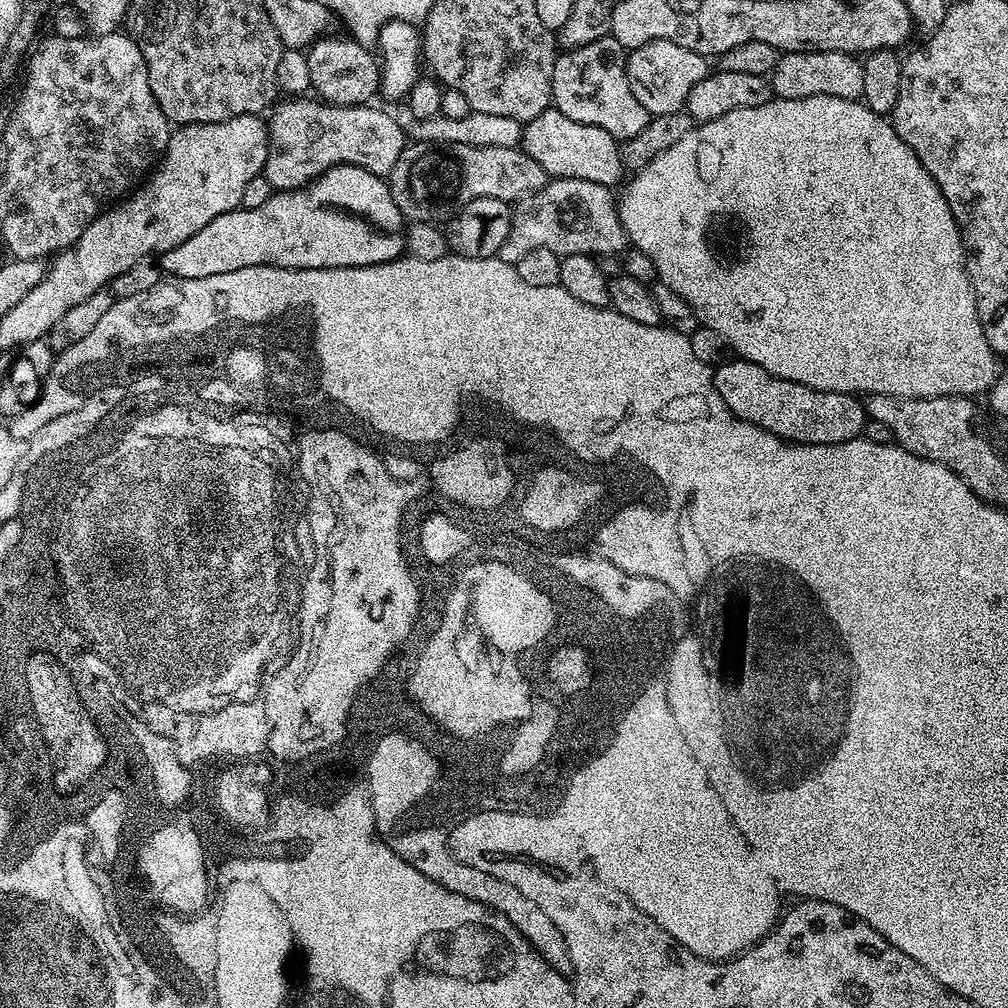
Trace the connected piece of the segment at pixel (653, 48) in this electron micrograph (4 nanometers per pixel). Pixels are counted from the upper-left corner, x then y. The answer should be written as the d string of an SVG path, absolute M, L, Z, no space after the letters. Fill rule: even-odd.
M655 40L627 53L628 81L634 98L646 106L649 117L665 116L681 111L690 98L690 90L710 75L709 61L669 40Z

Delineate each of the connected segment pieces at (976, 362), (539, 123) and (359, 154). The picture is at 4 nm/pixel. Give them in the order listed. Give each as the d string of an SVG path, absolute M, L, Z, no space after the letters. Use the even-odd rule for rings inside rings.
M834 96L806 97L802 100L781 100L773 98L762 106L750 106L742 110L730 110L730 114L722 114L722 118L714 118L697 123L691 132L687 132L670 150L662 150L658 158L654 158L647 166L640 169L631 177L632 181L628 185L623 185L624 193L619 193L618 207L620 209L620 221L628 235L628 243L633 248L642 250L650 262L654 262L654 270L659 283L670 286L674 294L682 294L686 302L694 310L697 321L703 327L714 330L714 334L722 334L722 338L728 343L729 349L737 357L754 362L762 366L770 374L774 374L783 380L805 384L811 388L817 388L819 392L850 392L853 394L886 394L887 396L897 396L907 400L917 400L918 398L930 398L931 396L966 396L969 398L979 397L979 392L987 393L989 388L996 383L1001 375L1001 361L988 344L986 334L982 330L982 322L978 318L978 306L976 305L976 295L972 289L972 280L968 277L968 266L966 263L966 253L964 241L960 238L960 228L956 225L954 214L942 194L942 190L934 182L934 178L918 162L914 150L898 138L898 134L893 130L891 123L885 117L879 116L877 112L871 112L863 102L857 100L847 100Z
M549 106L545 112L538 114L538 118L523 125L522 147L552 178L582 178L586 182L616 186L616 183L621 183L620 175L625 175L626 172L624 163L620 160L620 144L616 139L598 126L586 126L582 122L574 122L574 118L566 118L566 114L562 114L554 106Z
M316 98L308 99L281 99L267 117L268 157L262 175L270 182L273 190L293 192L296 188L311 184L317 176L339 164L353 164L381 178L387 178L392 173L398 158L404 153L406 132L405 129L404 132L400 129L399 122L390 113L383 112L380 108L372 108L373 106L341 106L321 102Z

